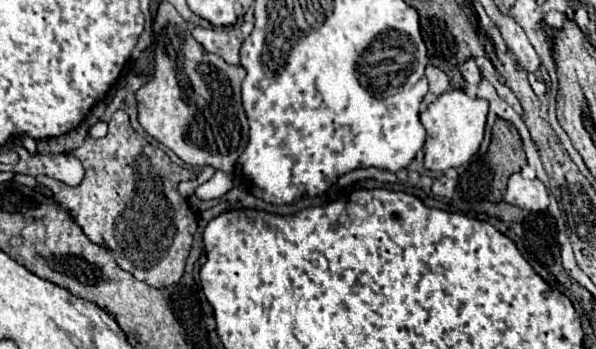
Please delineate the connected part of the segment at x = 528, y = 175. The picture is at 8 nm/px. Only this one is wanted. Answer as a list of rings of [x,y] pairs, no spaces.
[[[527,165],[511,175],[505,201],[527,211],[543,211],[549,205],[549,195],[545,185],[537,179],[536,171]]]

